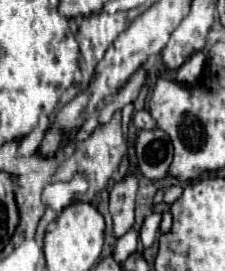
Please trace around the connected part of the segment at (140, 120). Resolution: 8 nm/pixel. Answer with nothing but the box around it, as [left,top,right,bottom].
[134,110,156,130]

